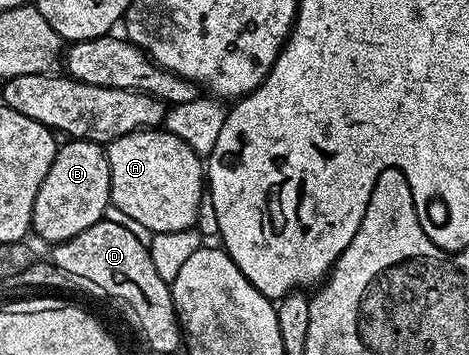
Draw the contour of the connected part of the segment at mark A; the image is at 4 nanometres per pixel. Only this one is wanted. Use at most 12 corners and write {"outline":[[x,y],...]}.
{"outline":[[164,129],[106,145],[110,203],[149,231],[192,229],[202,157]]}

